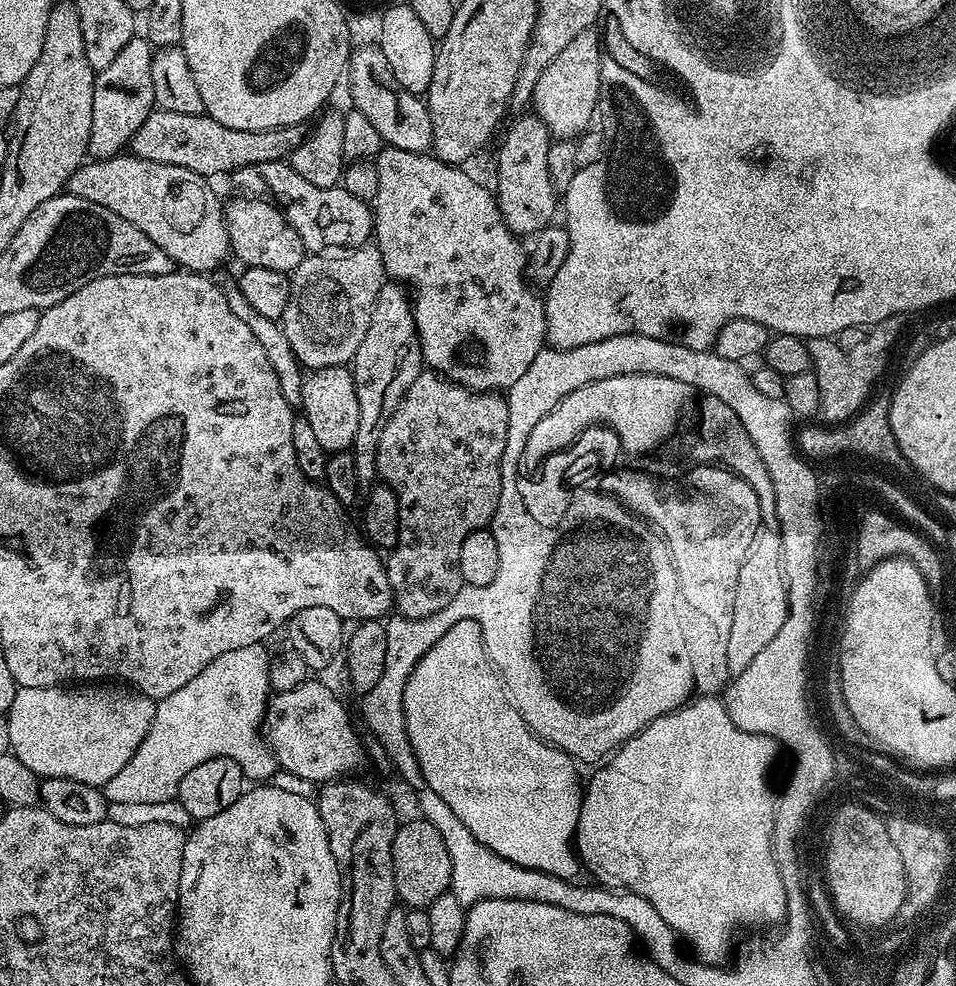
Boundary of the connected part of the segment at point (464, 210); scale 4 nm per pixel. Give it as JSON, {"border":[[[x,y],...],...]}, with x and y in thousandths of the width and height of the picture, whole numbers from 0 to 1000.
{"border":[[[405,148],[399,150],[391,165],[395,172],[395,197],[391,204],[391,246],[400,258],[403,277],[411,285],[425,290],[426,295],[430,297],[431,317],[445,370],[456,380],[463,381],[464,384],[471,385],[475,389],[481,389],[485,394],[492,394],[495,398],[523,398],[536,394],[538,387],[542,387],[542,383],[546,383],[546,379],[550,379],[554,367],[559,367],[559,363],[563,363],[563,359],[571,352],[573,344],[569,300],[566,297],[561,297],[564,295],[558,291],[550,279],[552,262],[549,248],[548,252],[544,248],[545,240],[529,229],[529,225],[523,217],[523,211],[519,207],[518,198],[512,192],[509,195],[492,175],[485,174],[490,172],[484,169],[462,164],[455,156],[416,152]]]}

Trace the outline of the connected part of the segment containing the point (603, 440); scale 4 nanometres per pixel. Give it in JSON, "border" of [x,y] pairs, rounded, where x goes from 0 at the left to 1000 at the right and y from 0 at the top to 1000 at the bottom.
{"border":[[[620,430],[619,433],[609,436],[609,440],[605,440],[605,444],[595,454],[572,462],[558,482],[562,482],[558,487],[544,487],[546,513],[554,521],[554,525],[562,527],[564,531],[569,531],[573,535],[586,531],[598,508],[603,495],[599,488],[603,483],[610,479],[623,481],[629,477],[643,476],[647,462],[651,462],[651,455],[649,445],[642,440],[642,436],[635,434],[633,430]]]}

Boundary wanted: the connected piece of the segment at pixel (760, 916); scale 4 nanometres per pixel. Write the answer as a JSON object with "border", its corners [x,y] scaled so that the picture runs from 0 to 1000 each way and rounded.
{"border":[[[745,704],[729,705],[721,709],[720,713],[712,718],[680,732],[666,746],[660,746],[654,755],[649,756],[639,770],[629,774],[624,778],[629,779],[613,791],[600,849],[600,860],[607,869],[608,877],[613,878],[614,883],[616,880],[628,891],[624,894],[629,898],[641,903],[662,905],[676,911],[676,915],[680,915],[680,919],[684,919],[684,923],[692,927],[697,939],[704,941],[712,954],[731,973],[737,976],[760,975],[767,965],[768,954],[771,952],[770,941],[791,943],[794,942],[791,941],[794,937],[813,936],[812,938],[815,938],[824,928],[822,899],[818,895],[818,886],[810,863],[814,807],[811,802],[808,804],[808,795],[803,792],[808,787],[808,778],[812,775],[812,759],[814,760],[814,755],[809,747],[789,744],[768,736],[764,724],[757,719],[756,709]]]}

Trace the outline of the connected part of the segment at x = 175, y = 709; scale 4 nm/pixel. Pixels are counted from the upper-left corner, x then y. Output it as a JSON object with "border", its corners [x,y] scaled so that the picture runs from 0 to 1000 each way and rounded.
{"border":[[[276,653],[252,655],[249,659],[236,659],[229,667],[224,667],[207,688],[199,688],[190,700],[182,700],[174,709],[163,715],[161,732],[157,732],[157,740],[153,740],[153,748],[149,748],[149,757],[140,761],[140,769],[115,789],[107,797],[109,808],[114,815],[119,813],[174,813],[185,810],[190,789],[203,781],[203,777],[211,777],[211,773],[220,773],[220,769],[240,767],[253,777],[256,788],[264,793],[280,793],[291,783],[289,766],[276,749],[274,735],[276,724],[280,721],[282,699],[279,682],[282,666]]]}

